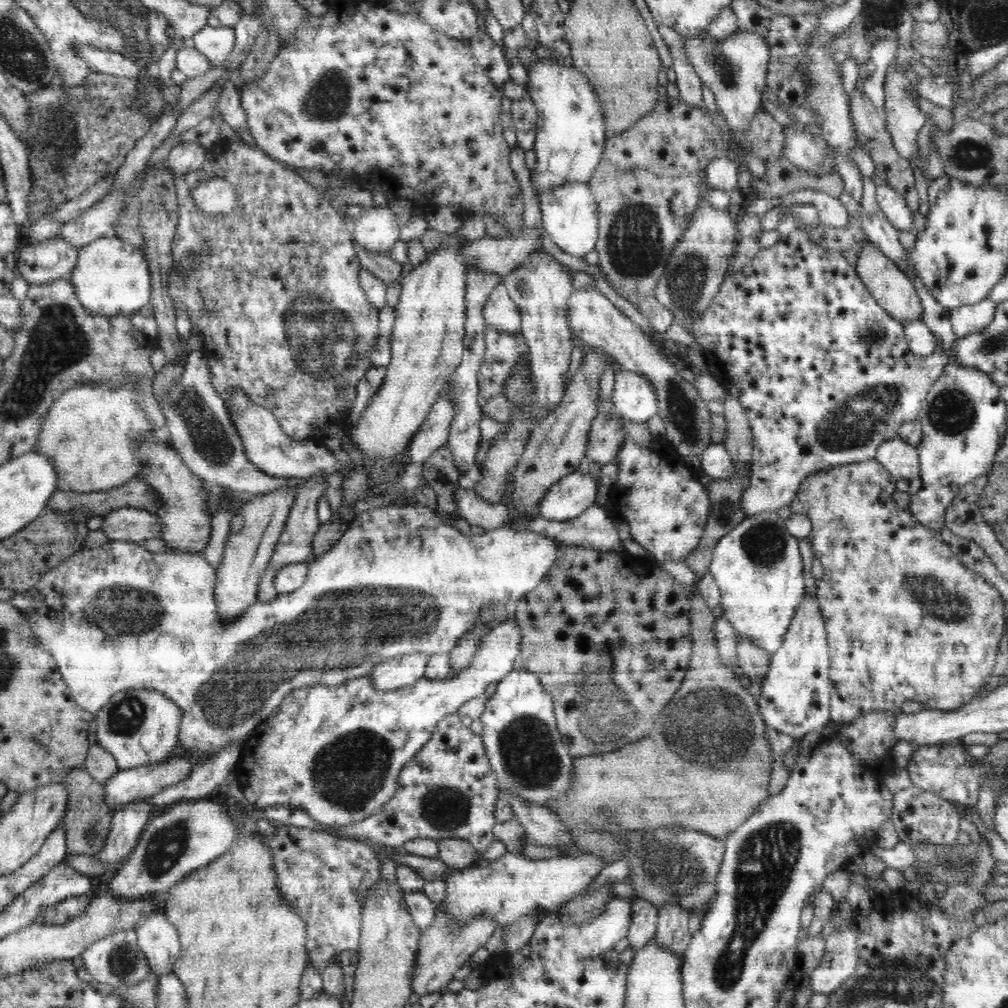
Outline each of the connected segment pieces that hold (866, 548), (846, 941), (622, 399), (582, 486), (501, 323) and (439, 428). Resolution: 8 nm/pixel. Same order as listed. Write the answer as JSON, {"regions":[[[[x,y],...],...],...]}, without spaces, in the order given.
{"regions":[[[[875,459],[838,465],[807,476],[802,481],[794,500],[789,504],[792,513],[806,515],[812,521],[810,543],[824,572],[822,581],[817,587],[817,599],[828,635],[827,644],[831,663],[829,677],[832,685],[829,702],[830,718],[836,724],[854,722],[858,716],[862,716],[862,712],[868,714],[872,710],[887,710],[897,714],[906,700],[915,700],[928,710],[954,711],[962,708],[962,705],[972,702],[976,692],[980,692],[986,686],[993,669],[992,648],[994,652],[999,651],[998,643],[1004,635],[1007,602],[1002,599],[1002,594],[986,579],[966,568],[954,557],[952,548],[942,539],[940,531],[924,527],[908,510],[898,508],[892,498],[893,492],[897,490],[896,482],[897,479]]],[[[844,927],[826,938],[826,952],[820,966],[810,973],[813,993],[830,995],[854,976],[858,968],[858,951],[854,932]]],[[[617,367],[612,392],[615,412],[632,422],[646,422],[658,414],[658,399],[652,381],[644,375]]],[[[574,471],[554,484],[538,504],[539,515],[548,521],[568,521],[594,506],[600,484],[589,472]]],[[[502,282],[490,293],[488,302],[484,305],[483,314],[487,324],[500,332],[510,334],[521,332],[520,311]]],[[[440,397],[433,404],[408,446],[408,458],[404,458],[408,459],[408,464],[423,464],[433,452],[446,446],[454,412],[454,403],[448,397]]]]}

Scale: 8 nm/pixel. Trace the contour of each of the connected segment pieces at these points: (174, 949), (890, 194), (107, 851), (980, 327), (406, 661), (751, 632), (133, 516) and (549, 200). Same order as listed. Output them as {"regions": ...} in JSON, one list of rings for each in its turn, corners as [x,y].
{"regions":[[[[164,912],[147,916],[136,928],[137,945],[154,975],[170,974],[180,960],[181,942],[176,927]]],[[[878,183],[876,198],[881,211],[898,230],[912,230],[913,213],[903,196],[890,186]]],[[[146,799],[130,801],[118,808],[112,814],[108,838],[96,859],[120,865],[138,844],[145,824],[153,815],[152,805]]],[[[986,299],[976,304],[962,305],[950,310],[950,318],[953,324],[954,334],[957,338],[964,338],[974,332],[982,332],[986,326],[992,323],[998,304]]],[[[411,653],[407,656],[389,658],[384,663],[372,666],[366,679],[372,681],[372,685],[381,691],[412,686],[420,678],[425,677],[429,658],[426,653]]],[[[764,512],[754,516],[747,516],[745,520],[738,524],[738,527],[735,527],[729,534],[723,536],[723,538],[716,544],[716,547],[713,551],[713,560],[709,566],[709,573],[715,579],[717,586],[719,587],[721,593],[721,607],[724,609],[724,616],[731,622],[736,634],[740,633],[749,637],[751,641],[766,650],[769,654],[774,655],[781,647],[784,640],[784,635],[787,633],[788,627],[790,626],[792,617],[796,612],[797,606],[800,604],[800,601],[806,596],[806,587],[804,579],[804,566],[802,561],[802,554],[800,553],[799,542],[790,535],[786,528],[787,520],[780,518],[778,512]]],[[[142,508],[114,509],[104,517],[101,529],[109,541],[144,544],[149,539],[162,538],[160,518]]],[[[567,183],[552,187],[539,196],[539,207],[547,235],[562,251],[584,257],[595,250],[599,235],[598,207],[587,183]]]]}

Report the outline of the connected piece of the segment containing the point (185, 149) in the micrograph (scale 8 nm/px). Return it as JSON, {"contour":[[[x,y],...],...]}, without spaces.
{"contour":[[[182,143],[170,150],[169,164],[172,168],[171,175],[184,177],[189,173],[201,170],[206,160],[206,151],[198,143]]]}

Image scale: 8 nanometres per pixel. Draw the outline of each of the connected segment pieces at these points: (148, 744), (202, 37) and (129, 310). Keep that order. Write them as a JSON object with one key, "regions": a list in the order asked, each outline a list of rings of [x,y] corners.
{"regions":[[[[126,689],[117,692],[97,713],[97,743],[114,755],[120,769],[164,763],[178,743],[182,711],[156,689]]],[[[206,26],[190,43],[198,52],[208,58],[213,69],[222,68],[235,48],[235,29],[227,26]]],[[[106,236],[102,238],[96,238],[94,242],[86,244],[81,249],[78,250],[78,258],[72,271],[69,281],[74,285],[76,296],[78,297],[79,303],[86,308],[86,311],[90,311],[92,315],[102,315],[106,317],[116,317],[116,316],[126,316],[133,315],[139,311],[148,311],[151,306],[151,278],[148,263],[143,255],[143,250],[140,247],[134,248],[133,244],[122,240],[120,237],[116,236]]]]}

